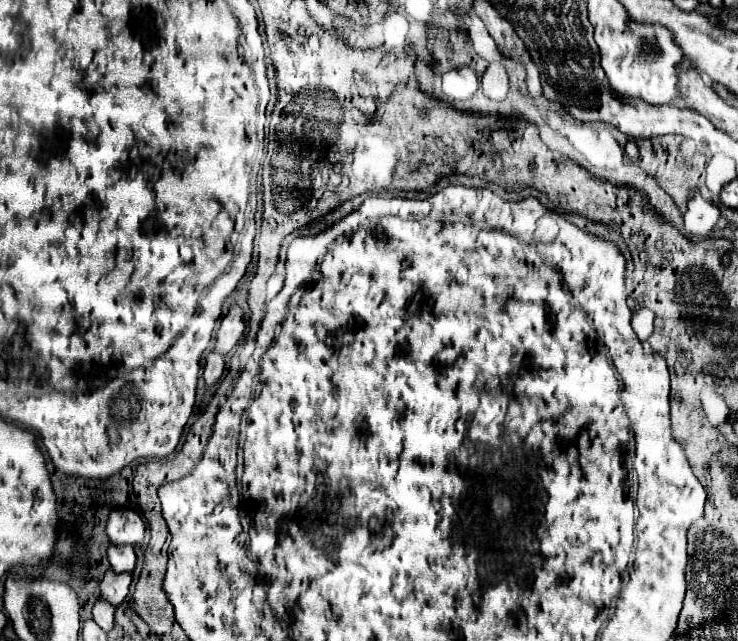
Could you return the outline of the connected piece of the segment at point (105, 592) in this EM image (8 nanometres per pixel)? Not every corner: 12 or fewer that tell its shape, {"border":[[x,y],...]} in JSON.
{"border":[[107,571],[103,601],[119,607],[129,595],[131,573]]}

